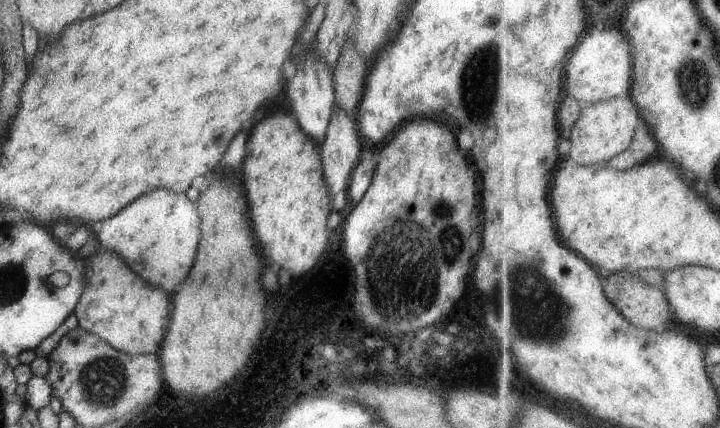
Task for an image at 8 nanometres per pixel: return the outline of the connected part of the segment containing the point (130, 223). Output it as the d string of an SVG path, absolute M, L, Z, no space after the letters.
M152 190L125 206L118 214L103 220L102 227L94 236L104 250L122 256L124 262L148 284L172 294L194 264L200 240L200 216L192 200L184 194Z

